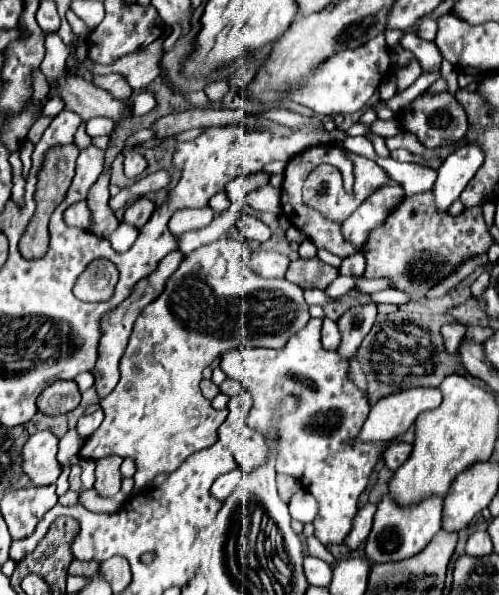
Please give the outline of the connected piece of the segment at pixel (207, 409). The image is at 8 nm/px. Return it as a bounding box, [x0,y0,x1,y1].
[79,239,311,491]

